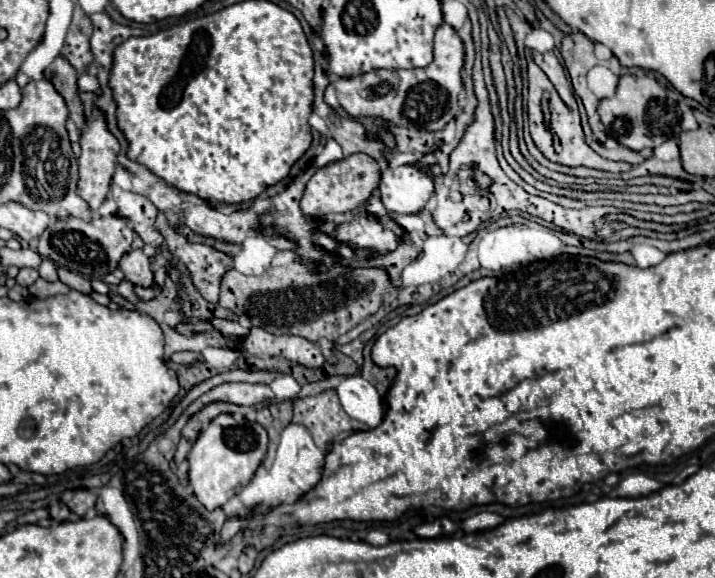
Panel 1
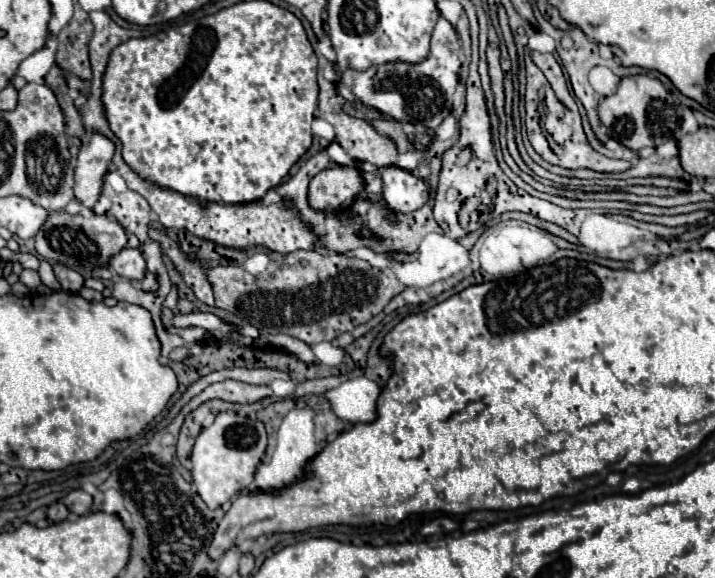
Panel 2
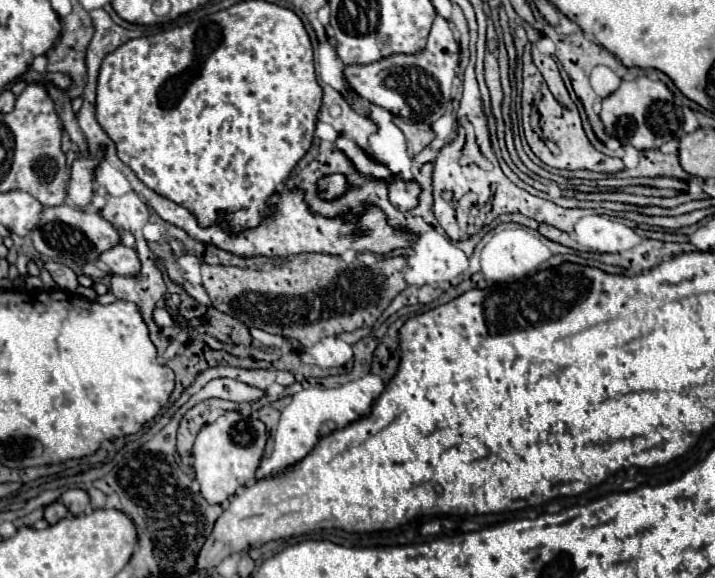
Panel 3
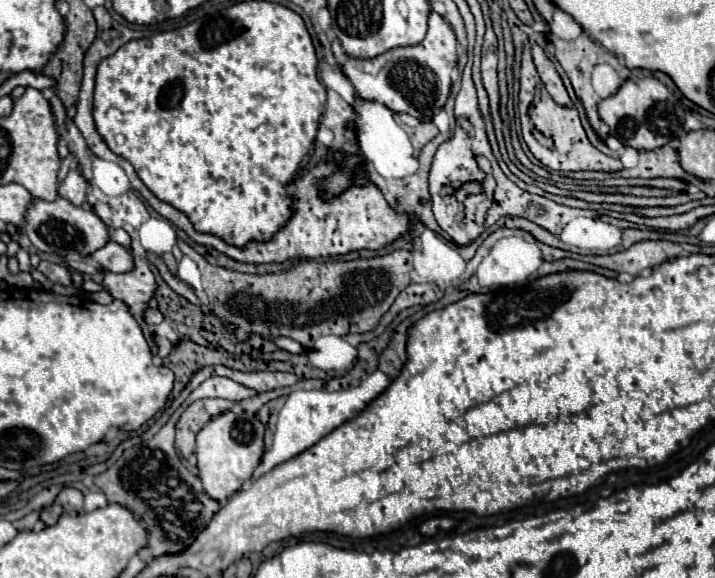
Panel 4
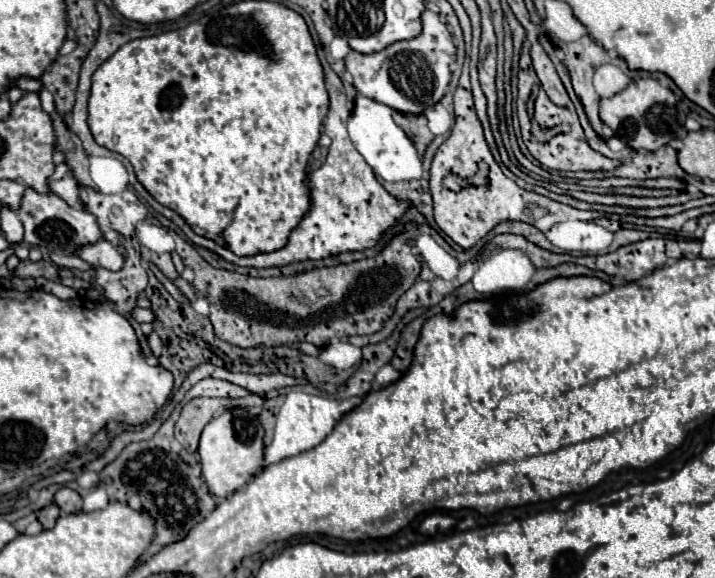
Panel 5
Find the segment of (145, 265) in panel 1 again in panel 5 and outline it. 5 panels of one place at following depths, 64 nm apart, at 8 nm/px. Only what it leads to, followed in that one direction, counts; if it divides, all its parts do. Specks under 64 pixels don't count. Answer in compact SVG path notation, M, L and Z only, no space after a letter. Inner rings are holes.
M100 240L100 244L92 244L92 248L84 248L84 252L76 252L76 254L94 268L106 268L116 272L124 266L124 256L120 248L110 244L108 240Z

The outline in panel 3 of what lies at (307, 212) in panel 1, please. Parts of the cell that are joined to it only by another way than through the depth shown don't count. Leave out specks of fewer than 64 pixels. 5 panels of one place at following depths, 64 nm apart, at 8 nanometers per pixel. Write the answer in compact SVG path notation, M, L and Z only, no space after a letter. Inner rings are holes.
M328 174L328 176L322 176L318 182L318 196L322 200L328 200L328 202L334 202L338 200L340 196L344 196L348 192L348 180L344 174Z

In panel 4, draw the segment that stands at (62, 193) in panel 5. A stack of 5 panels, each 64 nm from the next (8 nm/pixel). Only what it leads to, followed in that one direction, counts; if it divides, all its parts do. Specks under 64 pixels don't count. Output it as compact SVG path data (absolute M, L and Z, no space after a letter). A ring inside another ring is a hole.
M72 168L66 176L66 180L62 182L60 188L60 196L70 200L76 206L84 206L86 204L86 192L88 192L88 180L84 178L80 168Z

